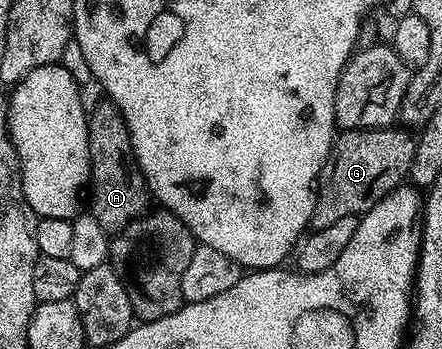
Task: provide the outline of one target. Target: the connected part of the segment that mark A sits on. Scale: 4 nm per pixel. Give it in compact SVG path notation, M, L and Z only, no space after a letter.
M102 97L95 107L89 108L86 124L90 150L88 211L96 217L96 221L100 221L100 225L106 232L117 233L147 210L146 178L142 175L142 170L137 167L138 162L134 156L124 117L110 98Z

